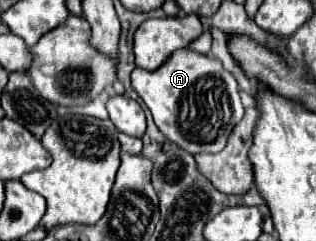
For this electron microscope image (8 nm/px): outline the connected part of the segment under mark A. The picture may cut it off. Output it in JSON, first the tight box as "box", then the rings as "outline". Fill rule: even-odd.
{"box":[131,48,243,154],"outline":[[[189,48],[171,54],[157,70],[135,68],[131,84],[153,114],[157,128],[189,154],[219,152],[235,124],[243,118],[243,104],[237,80],[217,58],[193,52]]]}

